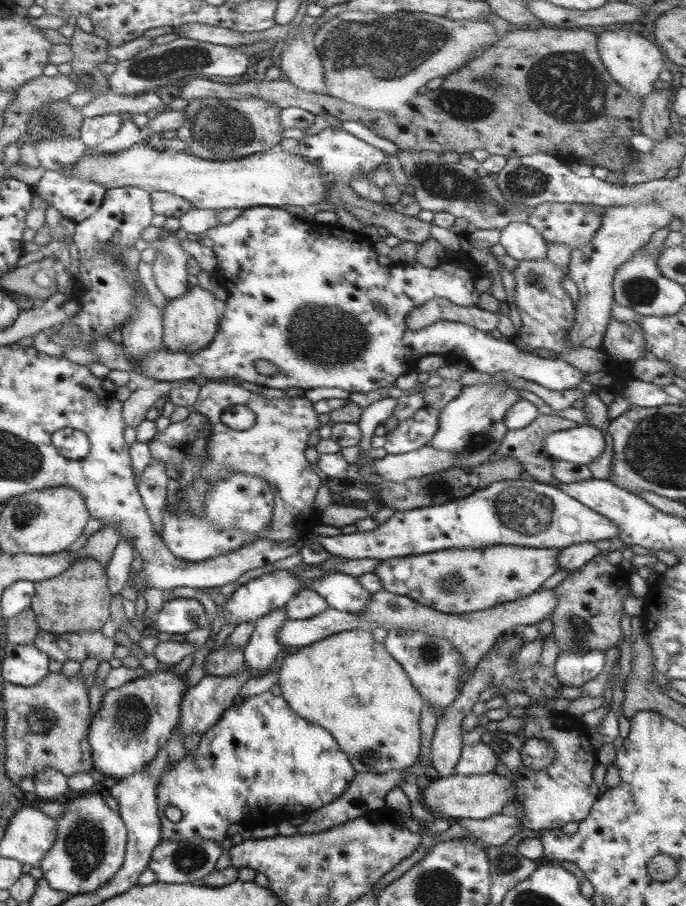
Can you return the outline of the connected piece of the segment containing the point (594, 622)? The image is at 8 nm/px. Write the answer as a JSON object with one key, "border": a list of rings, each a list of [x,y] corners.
{"border":[[[608,551],[597,553],[580,569],[569,571],[555,587],[553,596],[557,596],[557,605],[549,613],[553,629],[554,644],[561,651],[601,650],[619,644],[621,628],[619,619],[623,615],[623,599],[631,593],[627,579],[629,571],[619,565],[611,565],[605,556]]]}

